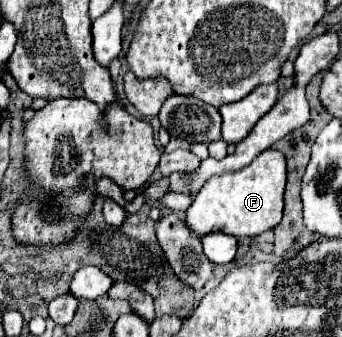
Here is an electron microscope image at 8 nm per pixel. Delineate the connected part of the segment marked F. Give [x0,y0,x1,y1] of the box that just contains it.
[186,150,286,238]

